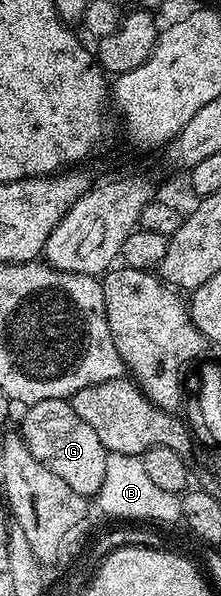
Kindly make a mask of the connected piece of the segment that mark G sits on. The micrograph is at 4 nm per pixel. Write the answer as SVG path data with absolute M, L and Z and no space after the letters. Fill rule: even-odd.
M47 400L31 405L27 409L24 421L18 425L18 431L23 436L30 454L38 458L70 490L82 497L92 498L100 491L102 478L106 478L106 458L108 451L102 446L98 434L94 434L91 426L86 426L78 414L74 414L68 400Z

